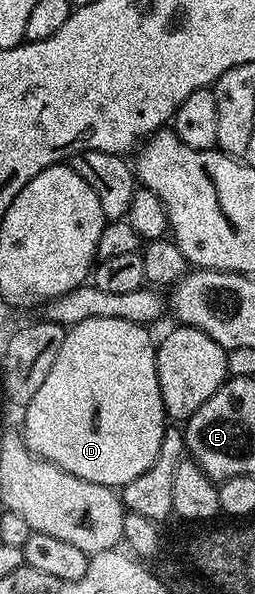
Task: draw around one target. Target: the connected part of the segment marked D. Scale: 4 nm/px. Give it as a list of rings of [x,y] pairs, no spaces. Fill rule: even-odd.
[[[120,318],[81,320],[67,330],[45,384],[22,411],[21,433],[33,453],[81,480],[112,488],[137,480],[155,463],[169,419],[161,400],[161,384],[157,384],[157,342],[147,330],[146,325]]]

